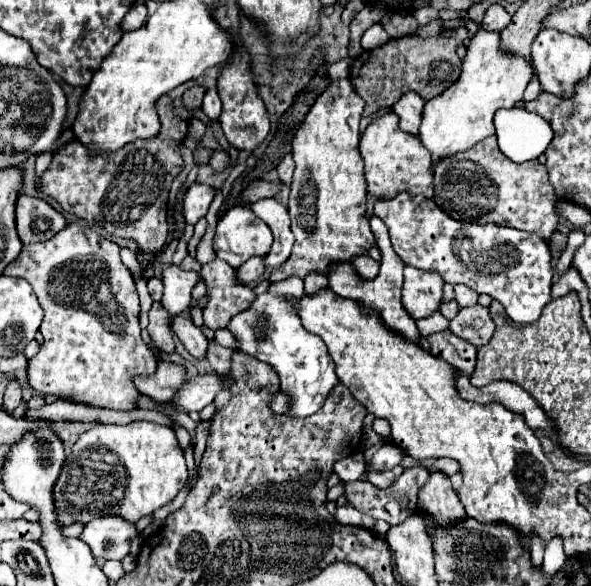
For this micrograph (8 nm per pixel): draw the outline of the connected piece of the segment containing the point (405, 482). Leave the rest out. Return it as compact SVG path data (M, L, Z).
M414 465L404 469L404 473L398 477L398 483L394 483L394 487L390 489L376 489L370 481L366 479L358 479L354 483L344 483L344 497L348 499L348 503L358 509L360 513L372 517L372 519L382 519L388 521L390 525L398 525L406 519L406 515L412 515L416 511L416 499L418 499L418 489L422 487L422 483L426 483L428 479L428 469L424 465Z

